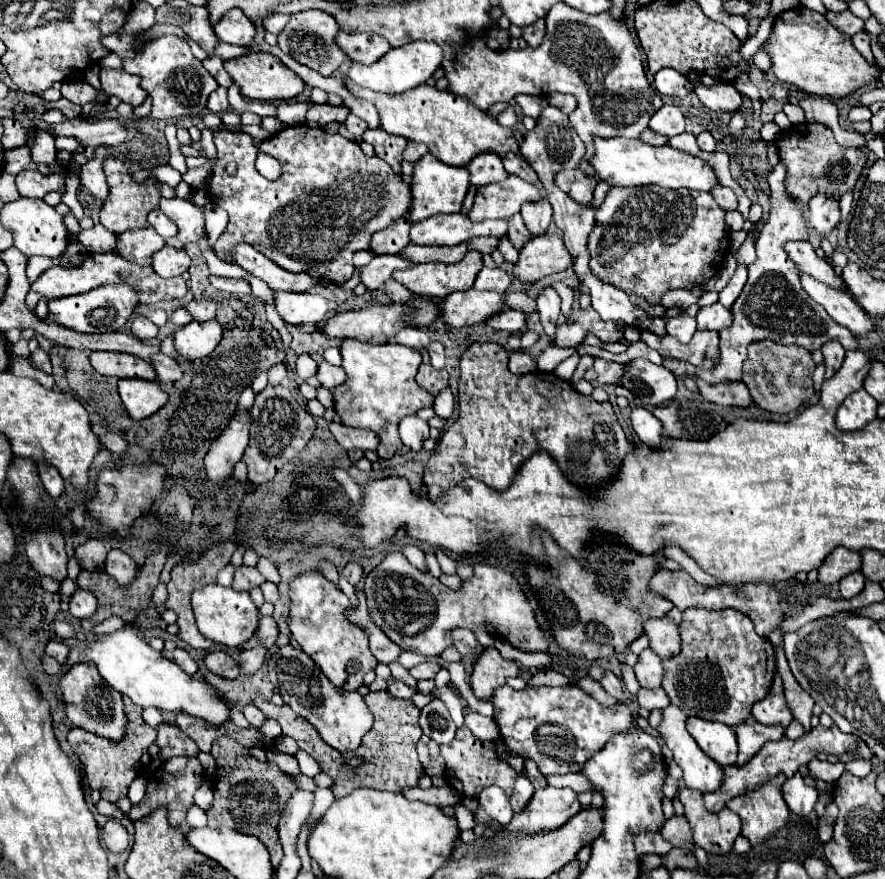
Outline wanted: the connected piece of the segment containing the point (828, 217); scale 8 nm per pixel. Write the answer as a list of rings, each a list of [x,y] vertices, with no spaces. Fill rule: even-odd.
[[[816,195],[816,197],[810,199],[810,203],[808,203],[806,219],[808,219],[808,225],[810,225],[820,237],[828,237],[828,235],[832,233],[832,229],[836,229],[838,221],[840,221],[838,201],[826,199],[826,195]]]

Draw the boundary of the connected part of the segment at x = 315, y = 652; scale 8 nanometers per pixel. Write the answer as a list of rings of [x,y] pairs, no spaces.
[[[304,571],[296,575],[290,585],[290,615],[288,627],[298,645],[318,663],[334,685],[344,689],[358,689],[368,671],[374,671],[378,661],[368,647],[368,633],[350,623],[346,613],[352,611],[352,601],[342,593],[342,589],[328,581],[320,571]]]

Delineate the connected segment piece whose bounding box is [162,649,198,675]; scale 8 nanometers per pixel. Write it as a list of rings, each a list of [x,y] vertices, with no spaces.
[[[174,649],[174,651],[162,651],[162,655],[164,657],[168,657],[170,661],[174,661],[174,663],[178,663],[188,675],[194,675],[196,671],[198,671],[198,665],[196,665],[196,661],[188,655],[188,651],[184,651],[184,649]]]

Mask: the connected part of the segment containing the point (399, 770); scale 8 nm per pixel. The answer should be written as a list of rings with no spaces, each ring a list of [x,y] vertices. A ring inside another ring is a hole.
[[[376,691],[376,693],[368,693],[364,695],[364,703],[368,705],[368,709],[374,715],[374,727],[372,731],[362,739],[362,745],[350,753],[356,757],[364,757],[366,765],[350,769],[348,765],[344,765],[342,755],[332,749],[330,745],[326,745],[322,741],[322,737],[318,735],[318,731],[300,715],[296,715],[290,707],[282,705],[276,707],[272,701],[268,699],[254,699],[254,705],[266,715],[276,719],[282,725],[282,733],[290,735],[292,739],[296,739],[296,743],[300,745],[300,749],[308,751],[320,765],[320,769],[330,775],[334,779],[334,785],[330,787],[336,799],[342,799],[346,795],[350,795],[354,789],[358,787],[372,787],[372,789],[384,789],[384,791],[402,791],[408,787],[418,787],[420,777],[424,775],[424,767],[418,761],[418,753],[416,753],[416,745],[418,739],[422,735],[422,729],[418,725],[418,715],[420,709],[414,705],[412,699],[400,699],[394,697],[390,691]],[[374,735],[382,735],[382,741],[378,741]]]

